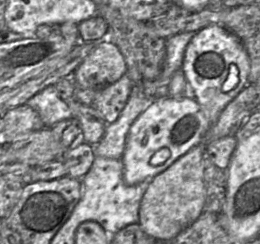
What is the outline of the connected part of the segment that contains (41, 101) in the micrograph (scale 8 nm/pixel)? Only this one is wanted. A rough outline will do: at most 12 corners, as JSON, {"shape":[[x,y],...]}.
{"shape":[[55,85],[45,87],[26,104],[46,128],[74,117]]}

